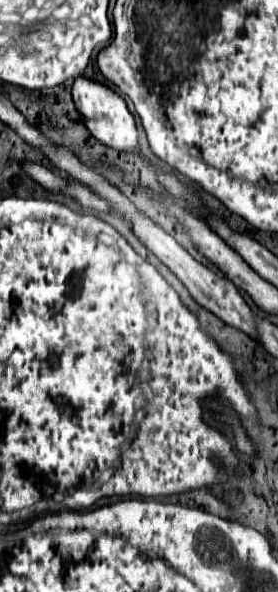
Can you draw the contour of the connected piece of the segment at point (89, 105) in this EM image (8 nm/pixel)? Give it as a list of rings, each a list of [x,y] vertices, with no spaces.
[[[82,75],[82,77],[74,79],[72,95],[74,95],[76,109],[80,111],[92,137],[96,137],[104,145],[118,149],[118,151],[138,151],[138,129],[136,129],[134,117],[128,111],[124,99],[116,91],[112,91],[110,87]]]

